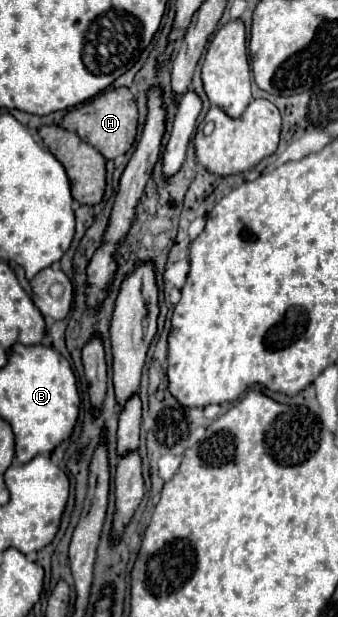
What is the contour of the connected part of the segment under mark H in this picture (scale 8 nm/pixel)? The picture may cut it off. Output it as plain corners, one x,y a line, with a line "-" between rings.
115,88
115,90
105,90
103,94
95,96
91,102
85,102
83,106
77,106
69,110
61,122
61,126
69,132
75,132
83,142
91,144
97,148
103,158
113,160
125,152
135,142
137,134
137,104
129,88

